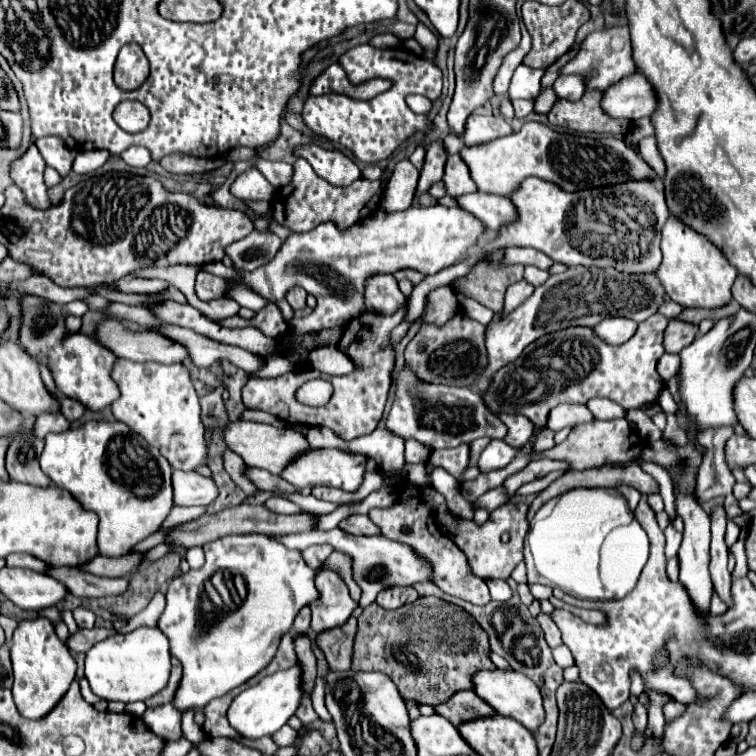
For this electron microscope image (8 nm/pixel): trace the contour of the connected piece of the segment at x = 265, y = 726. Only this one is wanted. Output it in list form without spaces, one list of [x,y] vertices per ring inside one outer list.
[[[294,666],[290,670],[266,676],[256,686],[250,686],[242,694],[238,694],[228,710],[228,722],[232,724],[232,728],[246,740],[258,740],[262,736],[270,736],[276,730],[280,730],[288,722],[288,718],[296,712],[298,702],[302,698],[300,676],[302,676],[300,668]]]

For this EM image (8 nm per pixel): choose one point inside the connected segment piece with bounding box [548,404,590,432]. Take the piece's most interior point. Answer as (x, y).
(557, 421)

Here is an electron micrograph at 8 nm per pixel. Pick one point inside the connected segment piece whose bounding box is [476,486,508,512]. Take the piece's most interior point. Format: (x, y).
(496, 497)

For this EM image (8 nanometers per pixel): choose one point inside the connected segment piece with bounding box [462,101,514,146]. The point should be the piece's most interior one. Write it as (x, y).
(482, 126)

